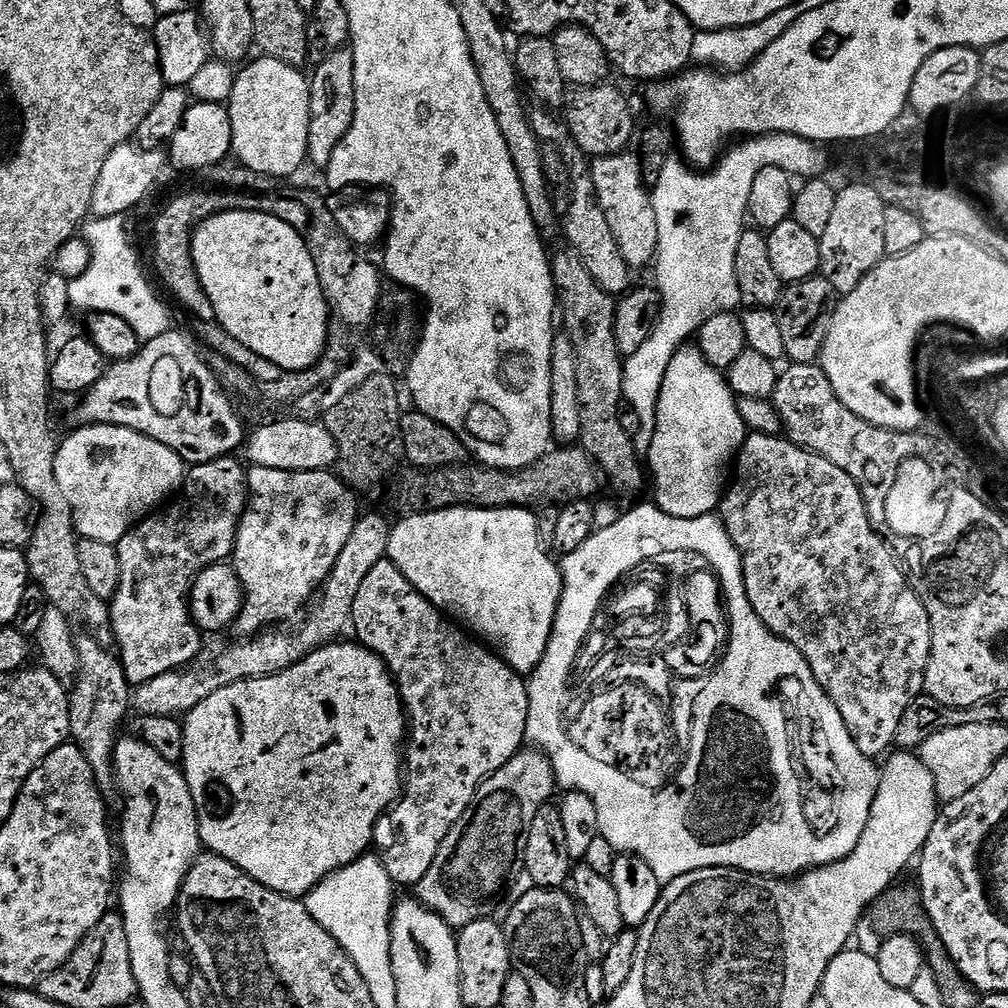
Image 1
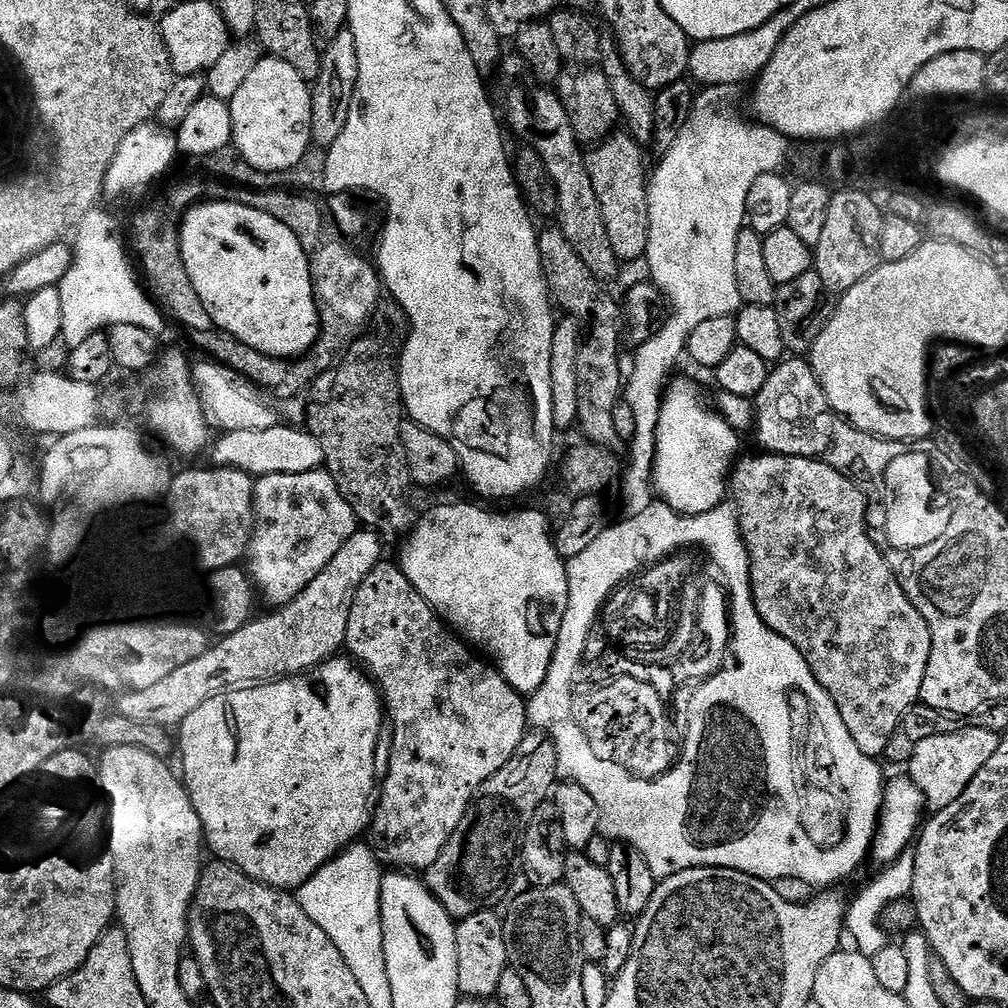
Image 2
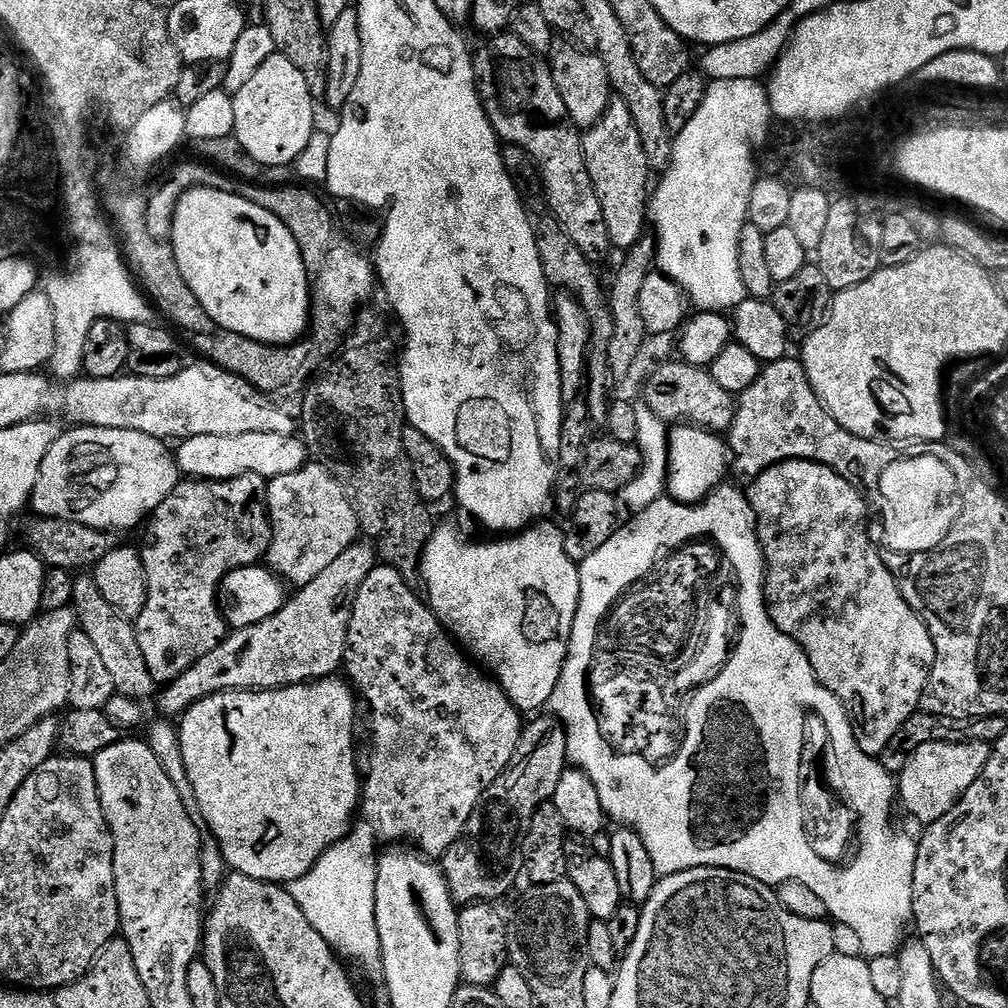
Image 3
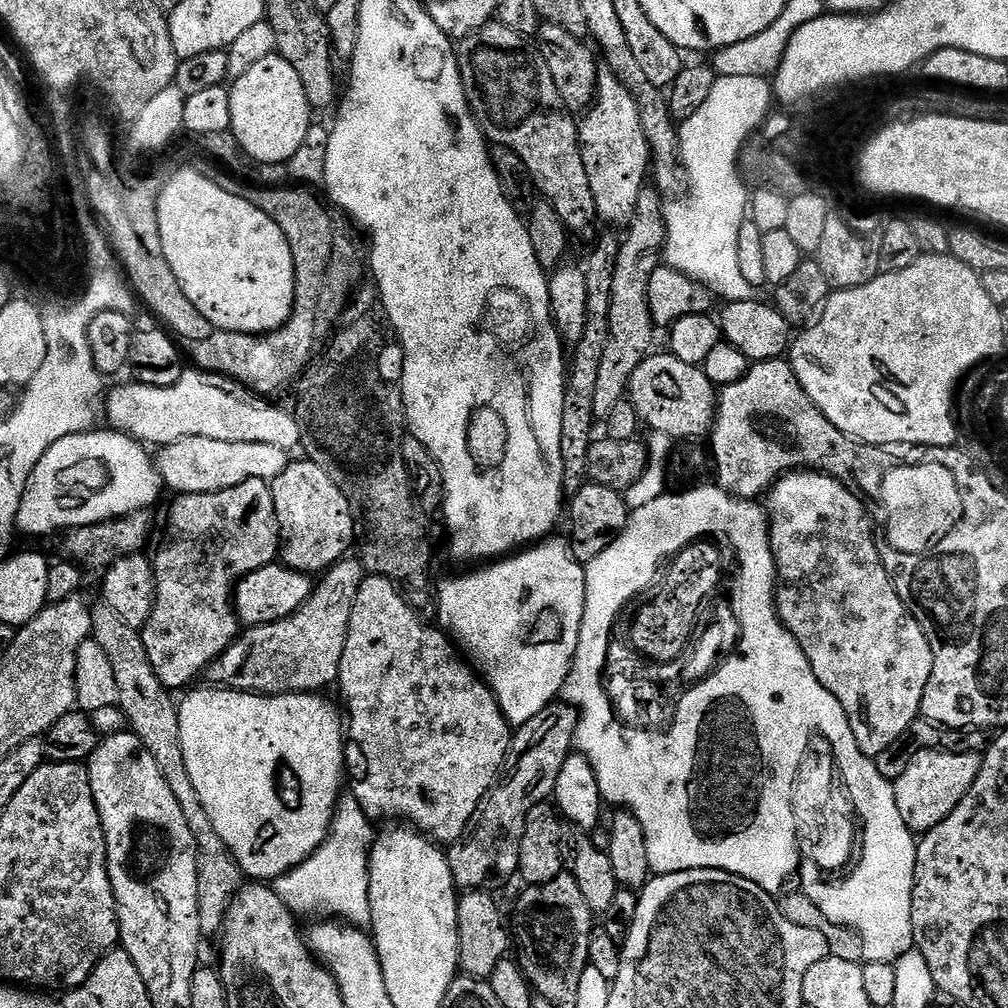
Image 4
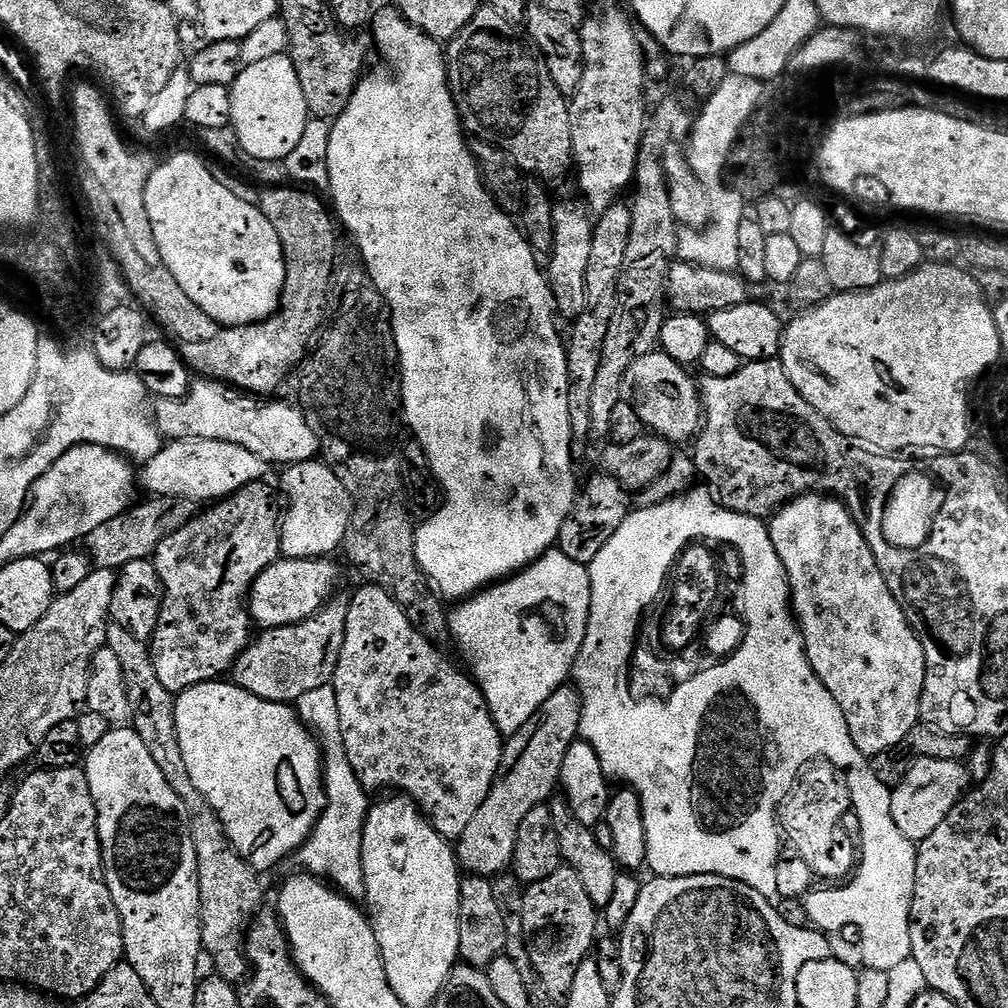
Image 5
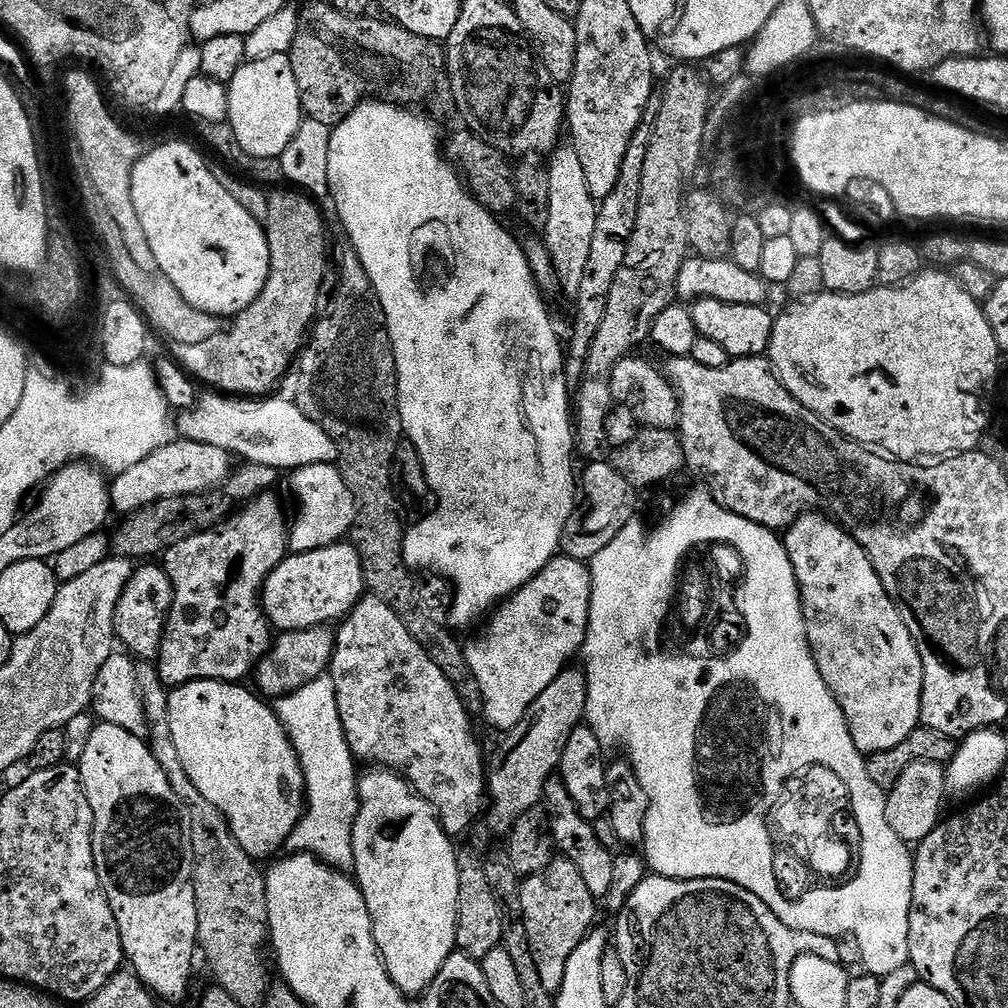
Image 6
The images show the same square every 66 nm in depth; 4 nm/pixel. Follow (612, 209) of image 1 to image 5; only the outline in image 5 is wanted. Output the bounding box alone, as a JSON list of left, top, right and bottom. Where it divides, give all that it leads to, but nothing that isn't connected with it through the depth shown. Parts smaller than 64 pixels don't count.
[570,8,646,214]

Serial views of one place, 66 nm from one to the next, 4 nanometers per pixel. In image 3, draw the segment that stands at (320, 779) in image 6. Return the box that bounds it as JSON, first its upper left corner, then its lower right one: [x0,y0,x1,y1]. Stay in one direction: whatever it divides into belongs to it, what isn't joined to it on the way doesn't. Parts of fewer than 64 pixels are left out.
[290,823,384,986]

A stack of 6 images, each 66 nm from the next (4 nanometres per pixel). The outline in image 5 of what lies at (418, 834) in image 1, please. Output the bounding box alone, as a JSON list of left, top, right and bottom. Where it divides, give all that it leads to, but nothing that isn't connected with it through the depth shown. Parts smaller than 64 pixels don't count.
[331,583,506,842]

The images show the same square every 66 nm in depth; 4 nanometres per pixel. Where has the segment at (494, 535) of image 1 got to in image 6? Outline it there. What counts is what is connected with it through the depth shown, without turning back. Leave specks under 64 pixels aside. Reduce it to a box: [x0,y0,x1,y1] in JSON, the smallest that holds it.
[464,554,592,734]

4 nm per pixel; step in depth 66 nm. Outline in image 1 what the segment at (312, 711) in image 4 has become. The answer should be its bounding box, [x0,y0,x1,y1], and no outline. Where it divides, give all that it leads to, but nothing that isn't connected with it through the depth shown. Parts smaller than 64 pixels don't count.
[182,642,406,898]

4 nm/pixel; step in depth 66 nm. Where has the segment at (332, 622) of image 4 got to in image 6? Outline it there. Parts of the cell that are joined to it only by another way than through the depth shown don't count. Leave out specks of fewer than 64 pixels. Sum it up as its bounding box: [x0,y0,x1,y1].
[254,626,335,697]

